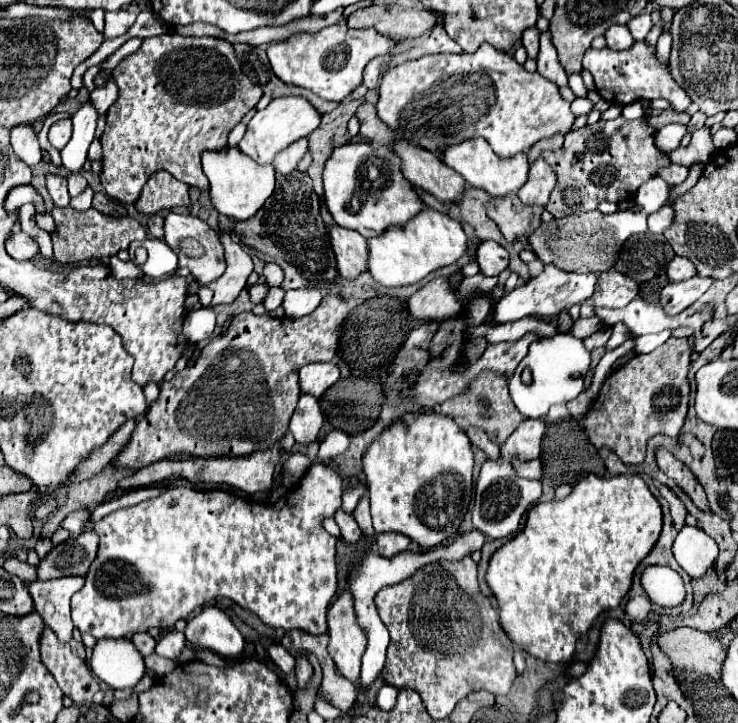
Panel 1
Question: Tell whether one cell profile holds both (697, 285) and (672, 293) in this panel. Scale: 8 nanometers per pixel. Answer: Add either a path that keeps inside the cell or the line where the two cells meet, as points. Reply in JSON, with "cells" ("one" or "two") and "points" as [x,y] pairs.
{"cells":"one","points":[[684,288]]}

